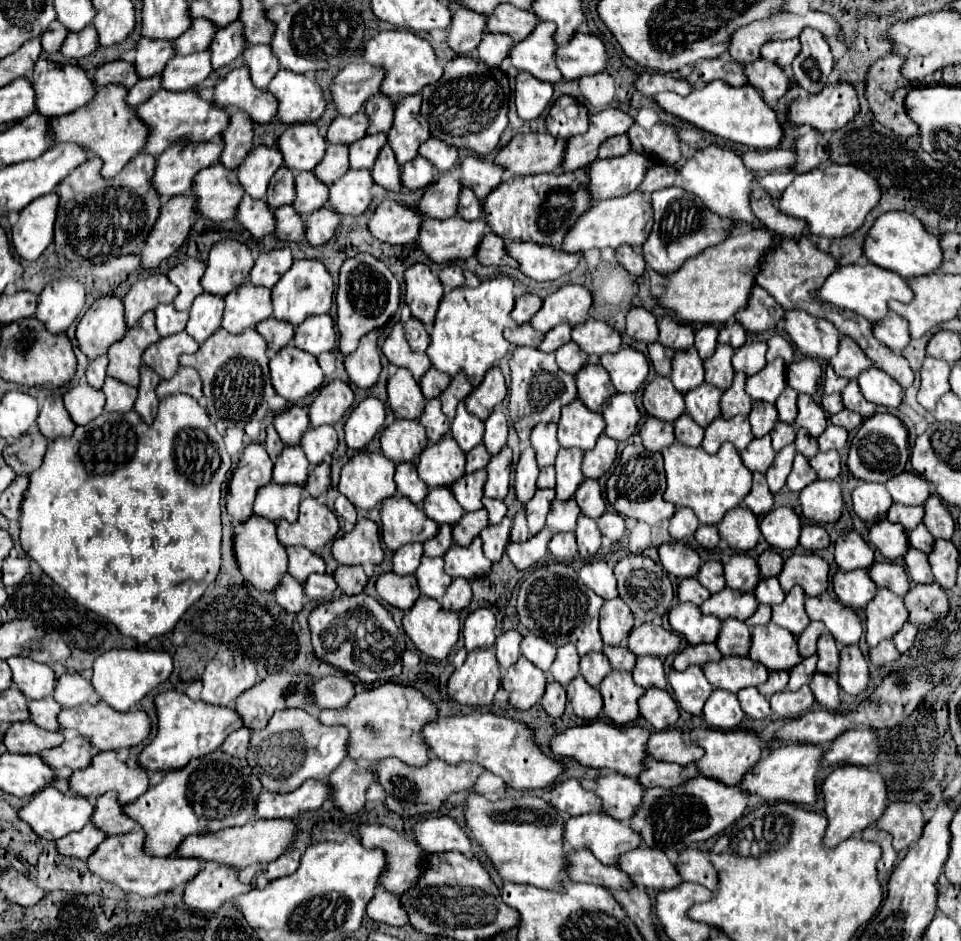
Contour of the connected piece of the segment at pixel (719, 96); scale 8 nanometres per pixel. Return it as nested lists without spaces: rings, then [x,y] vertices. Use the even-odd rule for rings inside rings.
[[[715,80],[699,90],[693,90],[689,96],[679,96],[675,92],[661,92],[653,96],[653,100],[659,104],[661,110],[669,112],[671,116],[683,122],[697,126],[699,130],[705,130],[713,136],[719,136],[731,142],[751,146],[755,150],[775,148],[783,138],[783,130],[775,112],[765,104],[765,100],[761,100],[755,88],[749,88],[749,86],[729,88],[729,84],[721,84],[719,80]]]

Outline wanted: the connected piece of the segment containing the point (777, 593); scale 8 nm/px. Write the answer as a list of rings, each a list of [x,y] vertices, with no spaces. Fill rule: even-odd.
[[[761,578],[761,584],[757,586],[755,596],[757,596],[757,600],[759,600],[761,604],[769,604],[769,606],[781,604],[781,602],[785,600],[785,594],[783,594],[777,578],[773,578],[773,580]]]

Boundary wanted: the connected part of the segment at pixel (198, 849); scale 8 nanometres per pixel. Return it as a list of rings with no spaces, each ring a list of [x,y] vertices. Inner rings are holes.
[[[251,820],[245,826],[225,828],[221,832],[203,832],[187,836],[175,850],[175,856],[181,858],[199,858],[205,862],[225,864],[239,872],[239,879],[246,884],[262,872],[263,867],[273,858],[277,858],[291,842],[295,834],[295,824],[291,820]]]

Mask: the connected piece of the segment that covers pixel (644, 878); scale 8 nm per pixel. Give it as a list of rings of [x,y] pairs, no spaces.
[[[635,848],[619,856],[617,866],[641,888],[675,888],[681,884],[681,876],[667,860],[663,852],[651,848]]]

